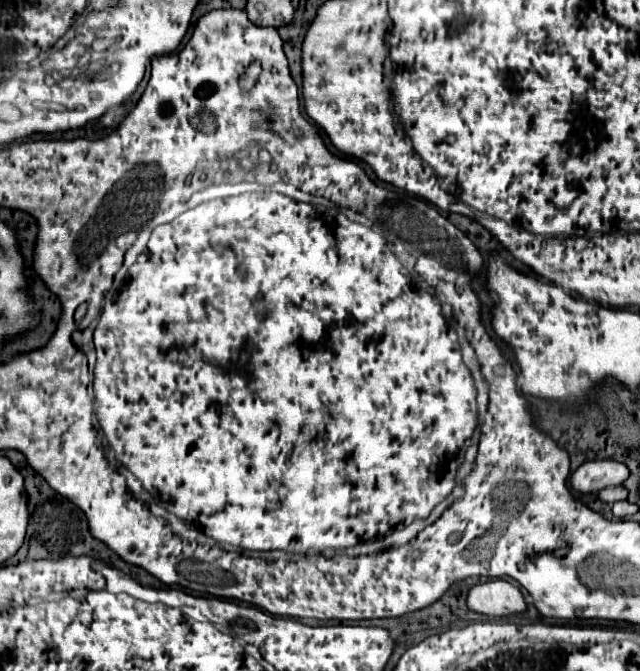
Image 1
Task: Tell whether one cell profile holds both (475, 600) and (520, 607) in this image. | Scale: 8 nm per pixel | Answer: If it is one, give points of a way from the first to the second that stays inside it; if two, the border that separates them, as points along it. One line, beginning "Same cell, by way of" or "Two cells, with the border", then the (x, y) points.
Same cell, by way of (519, 606)

